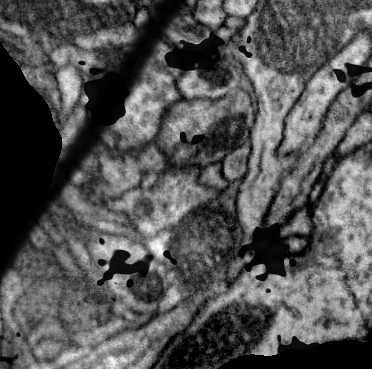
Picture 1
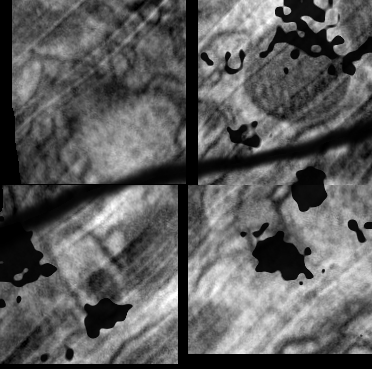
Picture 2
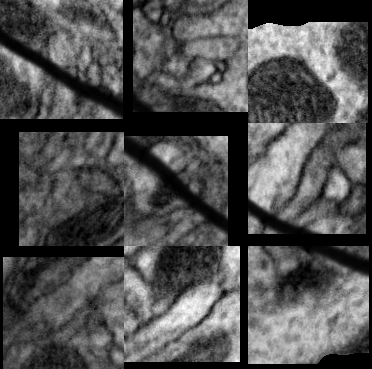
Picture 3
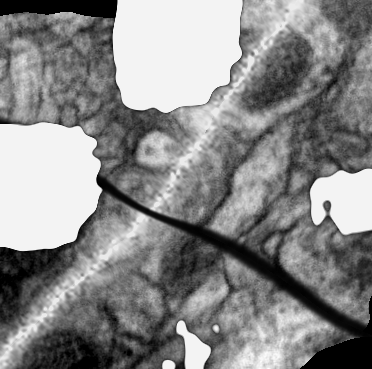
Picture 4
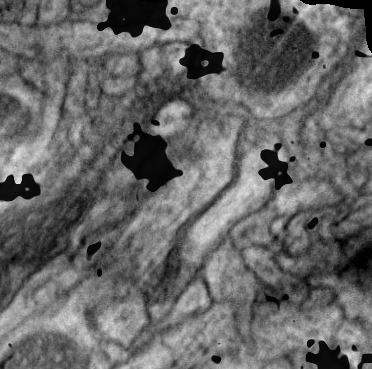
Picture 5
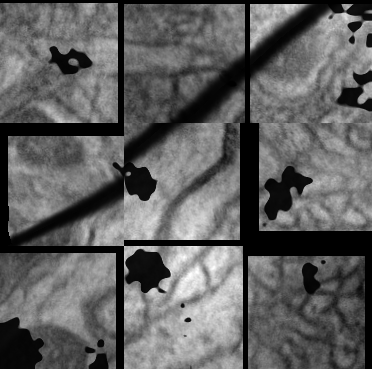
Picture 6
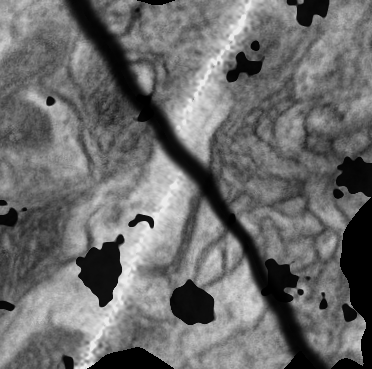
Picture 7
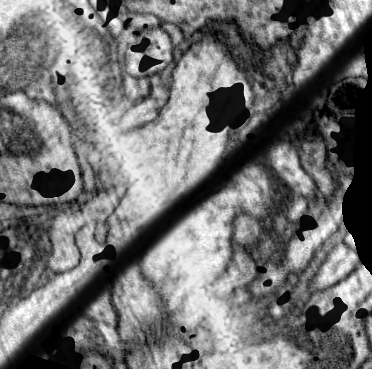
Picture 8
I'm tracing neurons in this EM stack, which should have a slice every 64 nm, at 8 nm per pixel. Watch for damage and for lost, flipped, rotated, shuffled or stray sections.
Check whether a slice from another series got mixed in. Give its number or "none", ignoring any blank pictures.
none

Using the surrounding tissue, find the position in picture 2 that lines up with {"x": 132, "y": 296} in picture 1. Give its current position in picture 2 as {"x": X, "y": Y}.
{"x": 85, "y": 293}

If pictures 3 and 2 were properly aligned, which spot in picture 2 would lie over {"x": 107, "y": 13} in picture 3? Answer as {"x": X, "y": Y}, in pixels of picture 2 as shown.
{"x": 113, "y": 8}

